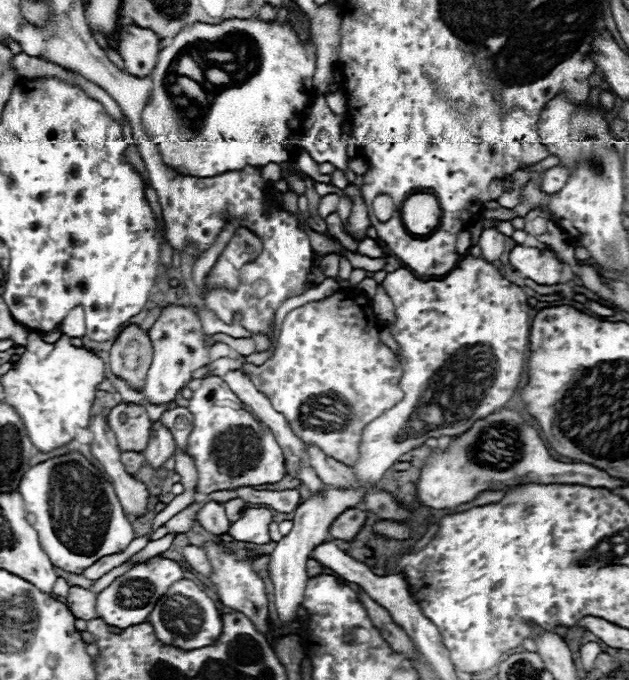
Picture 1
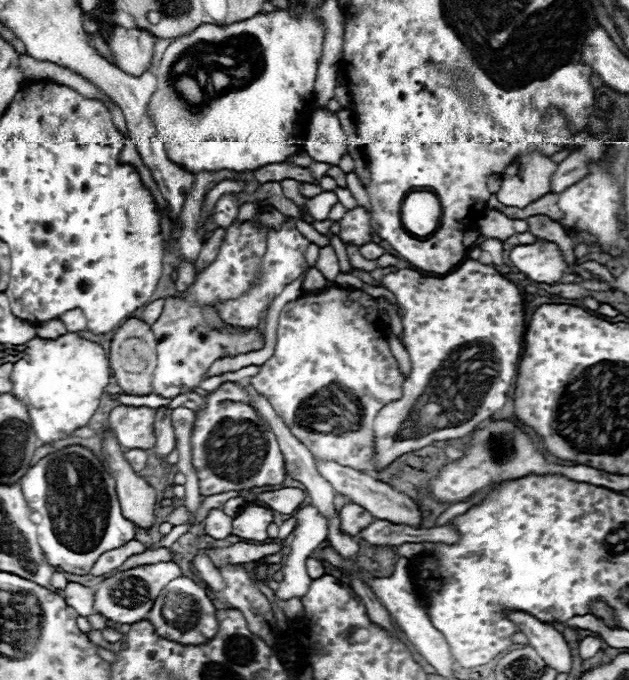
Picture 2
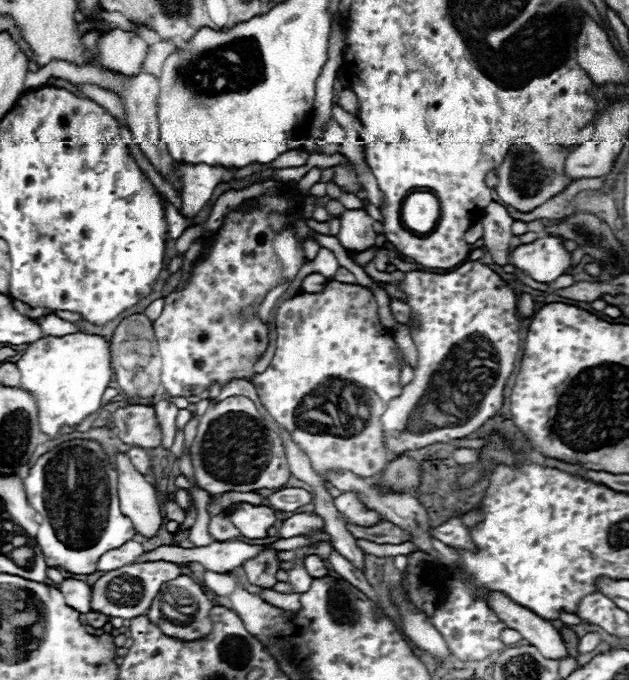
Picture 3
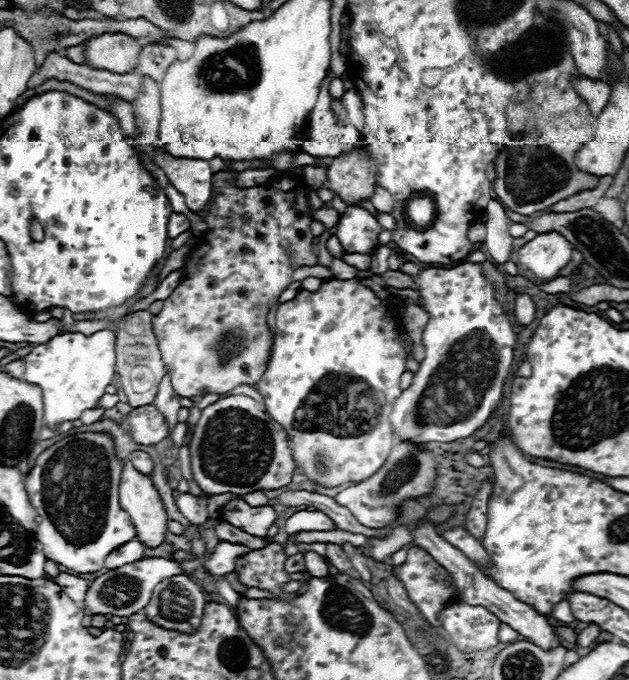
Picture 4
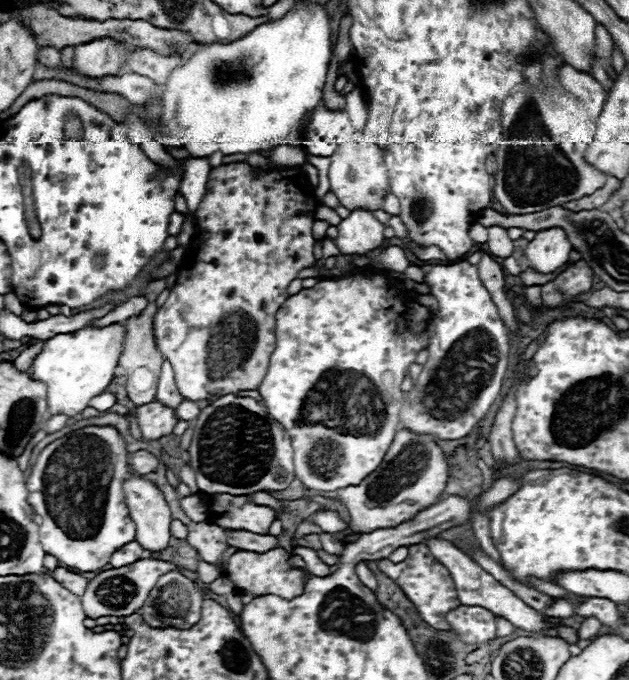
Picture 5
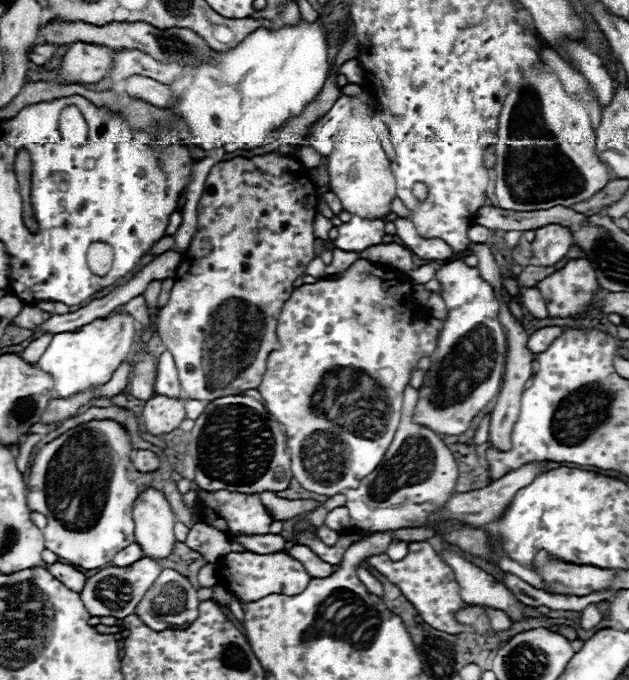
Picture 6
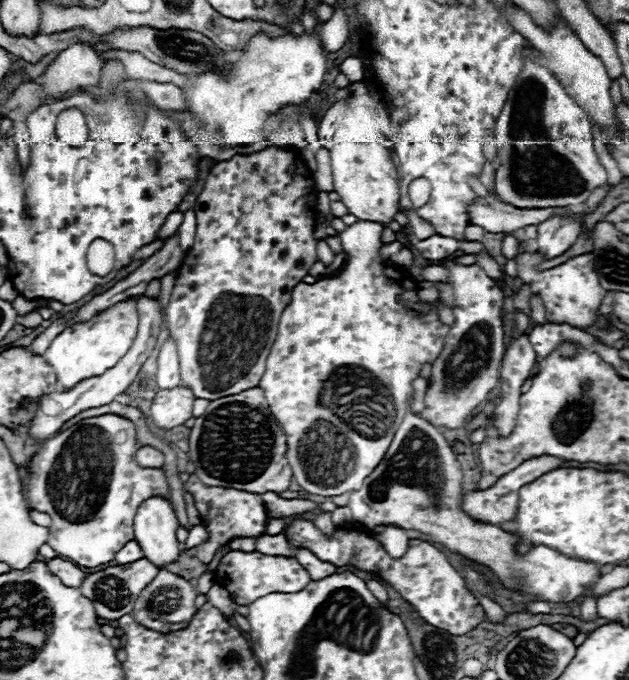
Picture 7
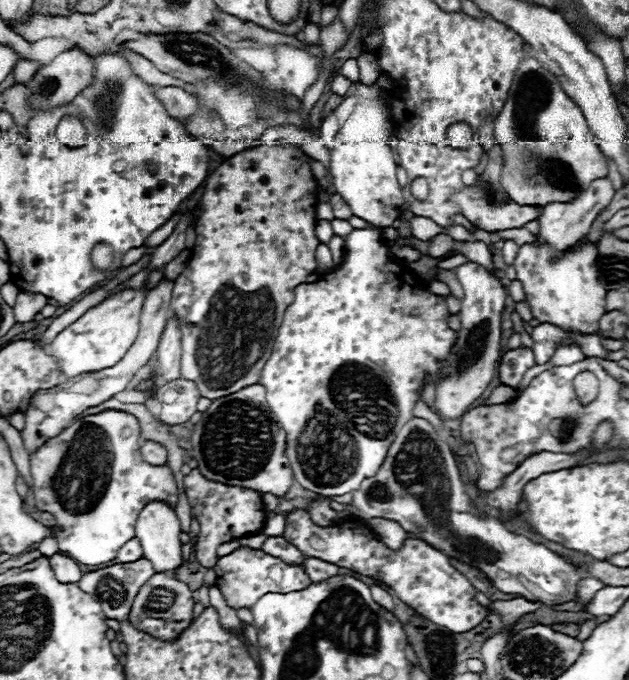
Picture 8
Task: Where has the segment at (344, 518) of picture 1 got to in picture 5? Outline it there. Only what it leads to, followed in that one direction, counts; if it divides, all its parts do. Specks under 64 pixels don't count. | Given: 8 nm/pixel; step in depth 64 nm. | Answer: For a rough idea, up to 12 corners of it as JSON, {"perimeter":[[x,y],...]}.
{"perimeter":[[400,428],[384,462],[338,490],[350,530],[392,528],[436,504],[448,458]]}

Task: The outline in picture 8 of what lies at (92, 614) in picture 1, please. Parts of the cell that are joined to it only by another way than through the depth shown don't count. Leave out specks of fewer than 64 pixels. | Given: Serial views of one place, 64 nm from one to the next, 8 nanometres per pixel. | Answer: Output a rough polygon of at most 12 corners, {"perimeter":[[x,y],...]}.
{"perimeter":[[68,554],[50,556],[50,566],[60,582],[78,582],[78,562]]}

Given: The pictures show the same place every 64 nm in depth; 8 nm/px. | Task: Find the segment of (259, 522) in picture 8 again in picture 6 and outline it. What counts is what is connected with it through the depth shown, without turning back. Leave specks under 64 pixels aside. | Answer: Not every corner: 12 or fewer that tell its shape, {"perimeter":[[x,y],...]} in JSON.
{"perimeter":[[200,490],[200,520],[226,536],[268,534],[258,494]]}

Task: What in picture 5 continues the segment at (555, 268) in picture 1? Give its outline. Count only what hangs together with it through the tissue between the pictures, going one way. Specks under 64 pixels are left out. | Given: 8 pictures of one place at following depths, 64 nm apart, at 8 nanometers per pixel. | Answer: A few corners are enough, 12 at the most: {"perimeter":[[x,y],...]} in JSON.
{"perimeter":[[564,230],[536,232],[524,254],[530,268],[554,272],[568,262]]}

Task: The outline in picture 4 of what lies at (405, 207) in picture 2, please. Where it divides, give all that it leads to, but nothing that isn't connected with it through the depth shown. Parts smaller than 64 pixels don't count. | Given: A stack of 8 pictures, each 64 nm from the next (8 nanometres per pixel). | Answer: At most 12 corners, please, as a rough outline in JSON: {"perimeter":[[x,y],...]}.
{"perimeter":[[430,198],[408,202],[408,220],[426,229],[434,218]]}

